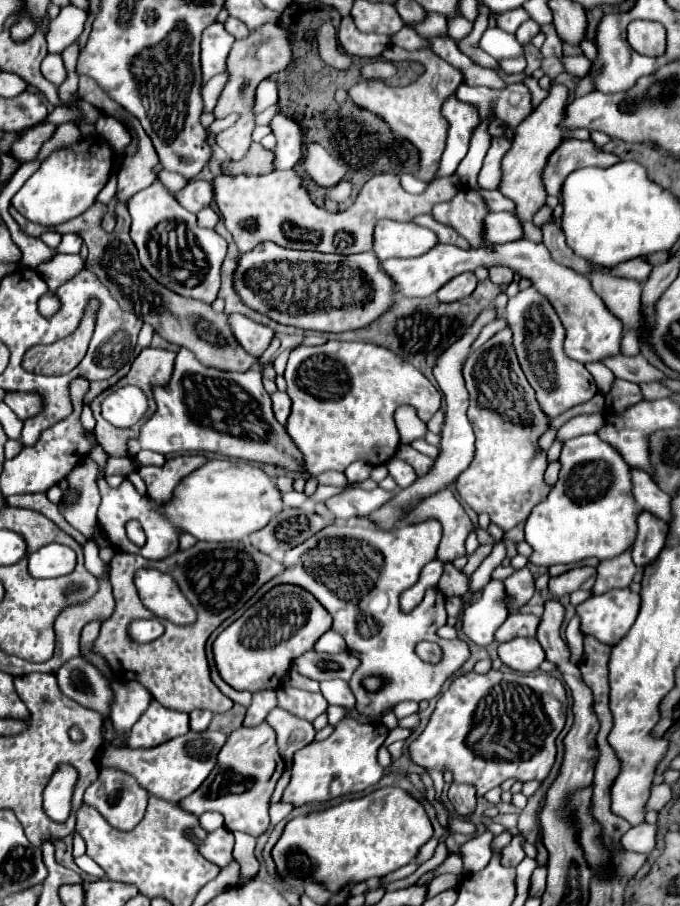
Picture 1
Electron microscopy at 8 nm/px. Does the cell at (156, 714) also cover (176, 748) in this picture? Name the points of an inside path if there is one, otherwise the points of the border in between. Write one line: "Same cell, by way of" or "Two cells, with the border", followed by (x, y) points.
Two cells, with the border (124, 747), (129, 749), (158, 747), (175, 737), (185, 735), (190, 730)

